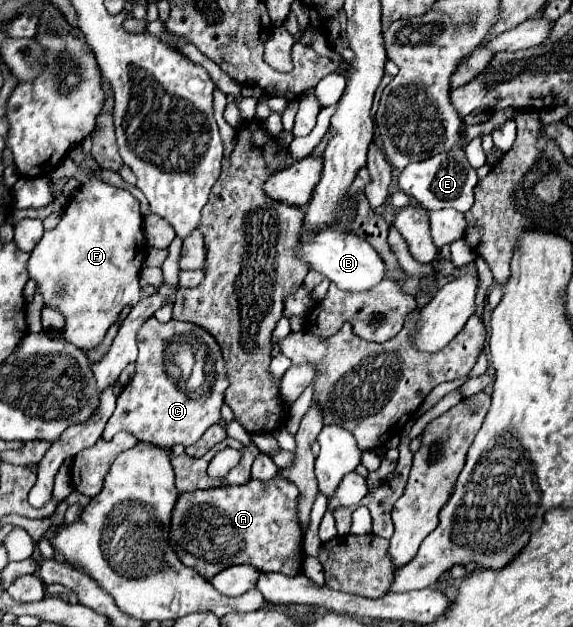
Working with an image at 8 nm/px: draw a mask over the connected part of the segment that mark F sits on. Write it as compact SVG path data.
M87 175L87 181L71 197L59 225L45 231L43 239L35 245L29 259L29 277L37 281L37 287L45 299L45 305L55 305L65 313L63 339L71 341L83 351L97 347L105 331L115 323L125 305L135 305L141 299L139 269L145 259L147 245L143 237L143 215L139 211L139 201L127 191L117 189L95 175Z

